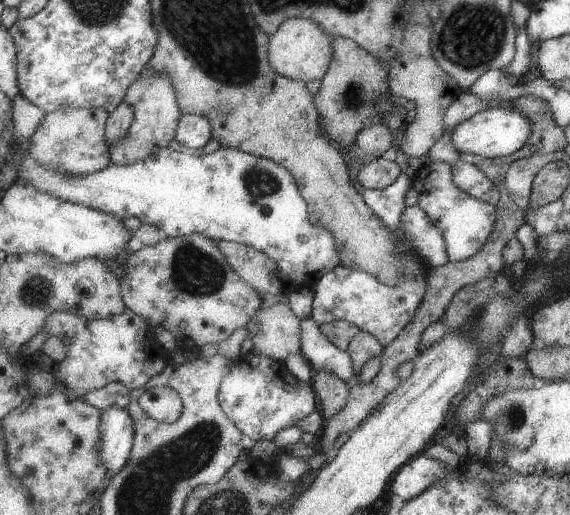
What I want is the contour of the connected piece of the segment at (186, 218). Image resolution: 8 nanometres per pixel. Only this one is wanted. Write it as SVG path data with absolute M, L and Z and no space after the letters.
M165 147L137 163L110 164L94 175L83 176L61 174L59 170L47 168L35 161L30 151L22 155L17 181L26 180L39 190L109 213L121 220L125 217L138 218L142 224L153 225L162 230L167 237L197 233L213 241L251 245L275 261L284 275L284 280L293 280L295 284L312 288L323 273L341 264L341 257L331 233L322 226L311 224L306 200L303 200L298 191L292 174L283 166L275 164L275 161L243 152L241 149L219 147L211 154L204 155L184 149L173 151Z

